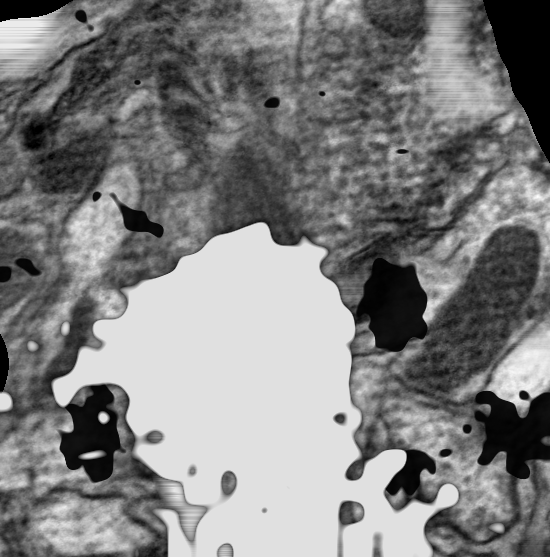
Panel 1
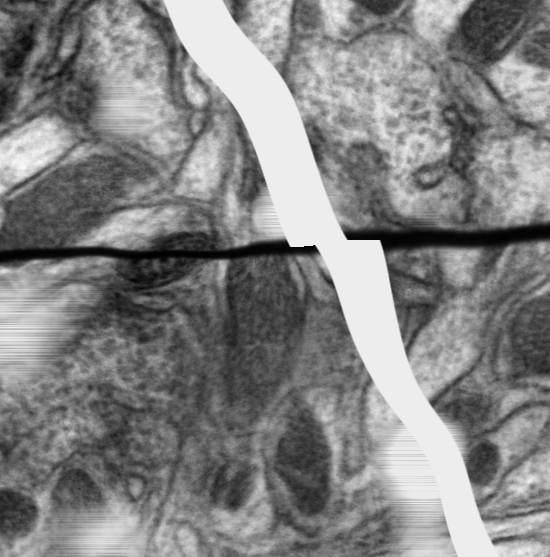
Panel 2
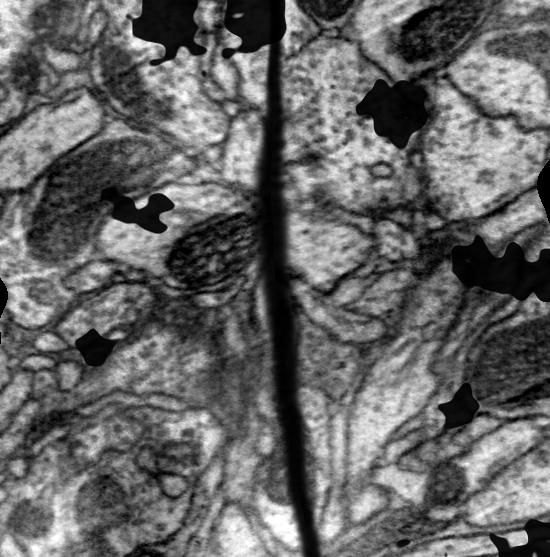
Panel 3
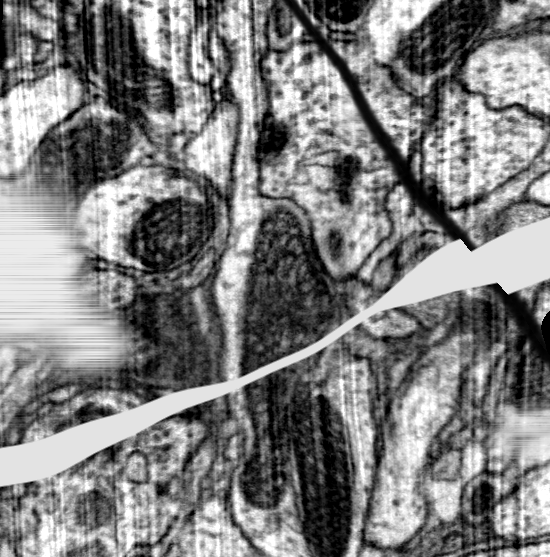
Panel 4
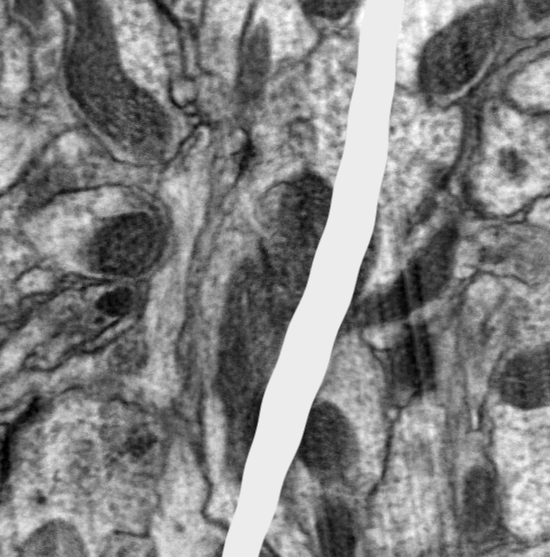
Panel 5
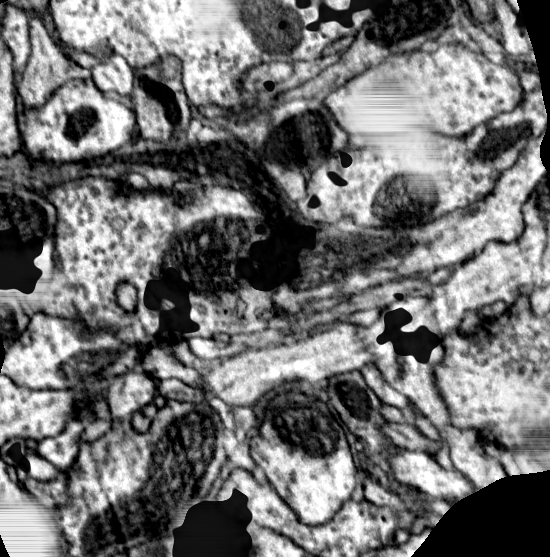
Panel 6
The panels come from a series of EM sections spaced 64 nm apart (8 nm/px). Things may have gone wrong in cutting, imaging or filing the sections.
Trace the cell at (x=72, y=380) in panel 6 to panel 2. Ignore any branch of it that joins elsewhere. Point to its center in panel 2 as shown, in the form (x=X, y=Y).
(x=326, y=7)

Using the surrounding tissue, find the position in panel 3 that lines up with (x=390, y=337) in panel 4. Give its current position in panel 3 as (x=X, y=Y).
(x=348, y=344)

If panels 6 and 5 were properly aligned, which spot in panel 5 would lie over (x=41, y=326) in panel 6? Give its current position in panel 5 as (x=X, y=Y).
(x=306, y=40)

